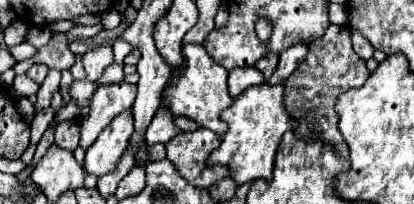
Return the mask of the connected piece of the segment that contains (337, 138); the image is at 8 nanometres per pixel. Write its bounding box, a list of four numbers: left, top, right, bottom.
[283,25,369,157]

